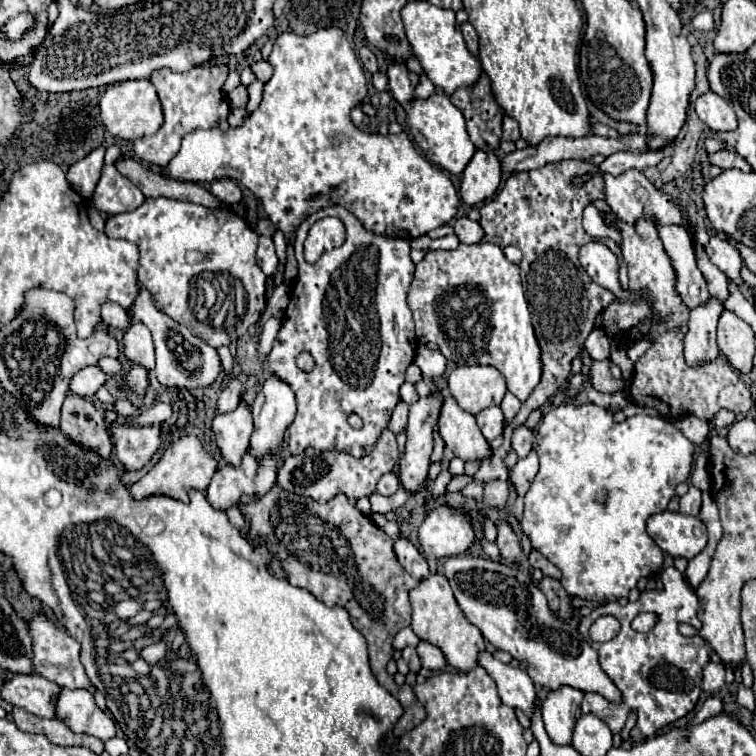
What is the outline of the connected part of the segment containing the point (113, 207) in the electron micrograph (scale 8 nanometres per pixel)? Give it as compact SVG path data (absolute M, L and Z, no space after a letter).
M112 143L106 149L106 163L102 169L102 177L92 197L96 209L108 215L128 213L128 211L138 209L144 203L142 191L134 183L130 183L126 177L122 177L114 167L120 155L122 155L120 143Z

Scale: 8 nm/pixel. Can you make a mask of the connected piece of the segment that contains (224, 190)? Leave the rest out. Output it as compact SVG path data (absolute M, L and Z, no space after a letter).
M218 179L218 181L214 181L210 185L210 193L214 197L218 197L226 205L236 205L242 199L242 191L240 191L238 183L232 181L232 179Z

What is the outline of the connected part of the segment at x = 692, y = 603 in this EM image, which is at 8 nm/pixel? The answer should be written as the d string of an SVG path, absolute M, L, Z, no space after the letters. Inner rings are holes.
M676 567L664 569L662 575L664 575L662 591L656 591L656 589L644 591L638 601L628 603L624 607L618 603L608 603L606 607L598 607L588 617L582 617L580 627L578 627L578 631L588 639L588 643L594 649L598 649L598 657L600 657L600 665L604 673L622 691L622 699L624 699L616 707L610 702L599 702L599 698L593 698L591 693L584 693L581 703L582 713L592 712L610 727L613 734L620 734L626 725L628 713L636 711L638 719L630 731L630 737L636 743L642 743L654 737L658 729L686 717L694 709L702 691L702 669L710 661L708 655L712 653L710 645L702 637L682 637L678 633L680 621L696 629L700 627L700 621L696 617L700 605L698 605L698 597L694 589L686 583L682 573L676 571ZM642 611L658 613L658 623L648 633L638 633L630 627L632 619ZM602 615L616 617L620 621L620 631L608 643L594 643L588 637L588 629ZM606 709L610 711L610 715L606 715Z

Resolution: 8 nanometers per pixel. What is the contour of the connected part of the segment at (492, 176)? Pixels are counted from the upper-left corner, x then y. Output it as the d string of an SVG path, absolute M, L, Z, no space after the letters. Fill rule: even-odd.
M476 151L462 173L460 199L468 207L480 205L496 193L500 179L502 179L502 171L498 157L494 153Z

